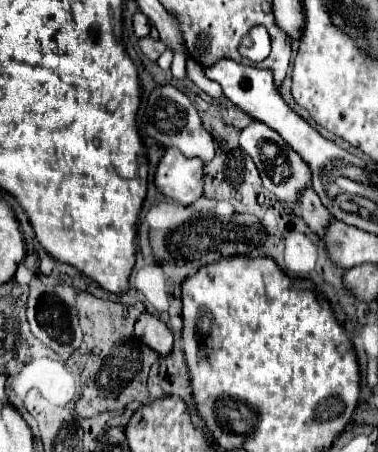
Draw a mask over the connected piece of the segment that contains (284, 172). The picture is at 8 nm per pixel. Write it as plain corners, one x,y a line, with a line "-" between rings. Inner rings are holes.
251,121
251,125
241,131
241,147
251,155
253,163
257,165
259,175
263,179
263,187
267,191
271,191
283,203
283,211
287,215
293,215
297,209
297,197
301,195
301,189
311,187
309,165
305,165
301,155
295,153
281,135
277,135
271,127
267,127
259,121

